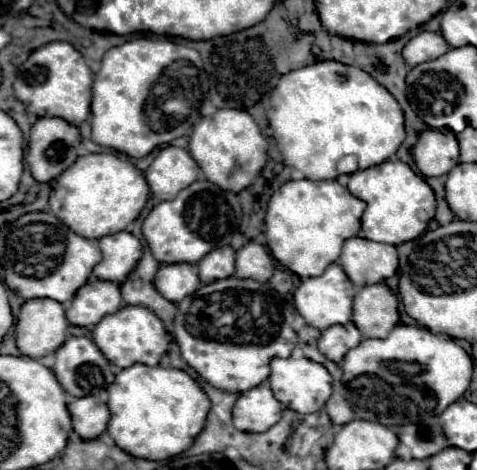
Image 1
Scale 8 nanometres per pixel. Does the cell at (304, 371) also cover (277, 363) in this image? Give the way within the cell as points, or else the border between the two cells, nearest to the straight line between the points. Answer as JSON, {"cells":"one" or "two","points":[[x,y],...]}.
{"cells":"one","points":[[291,368]]}

